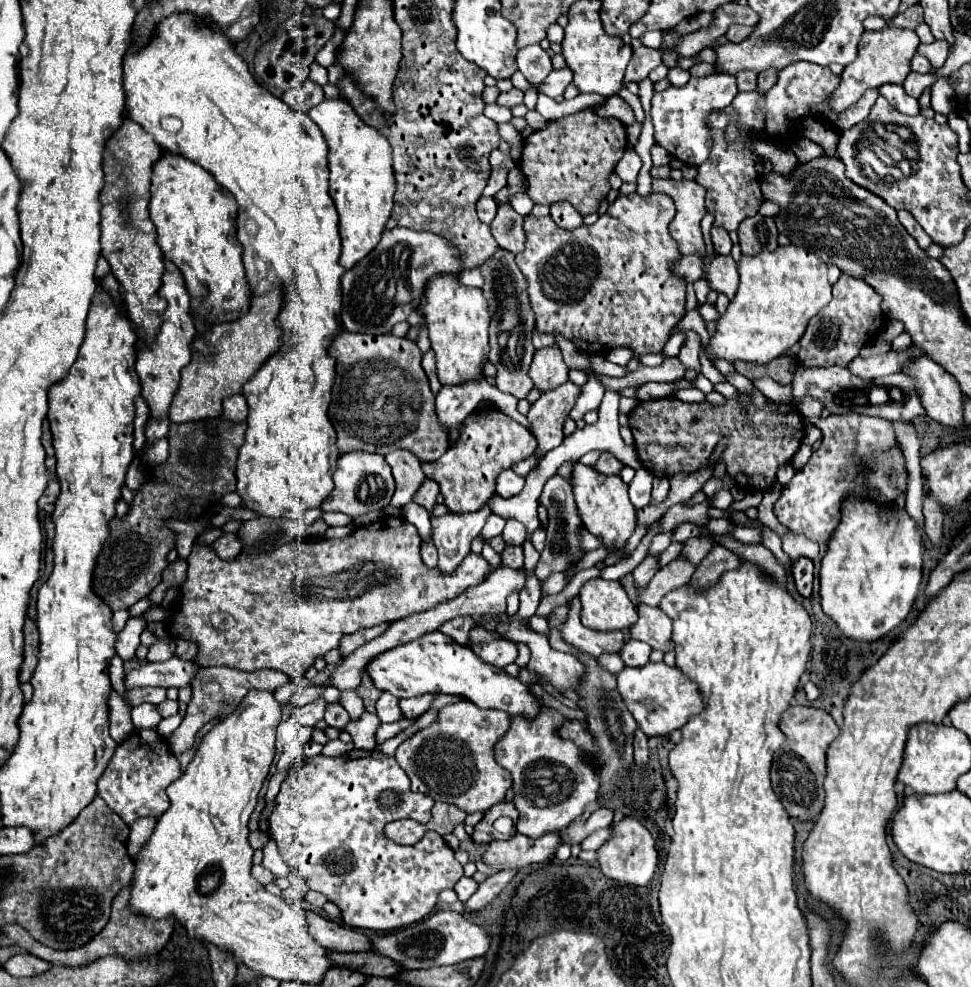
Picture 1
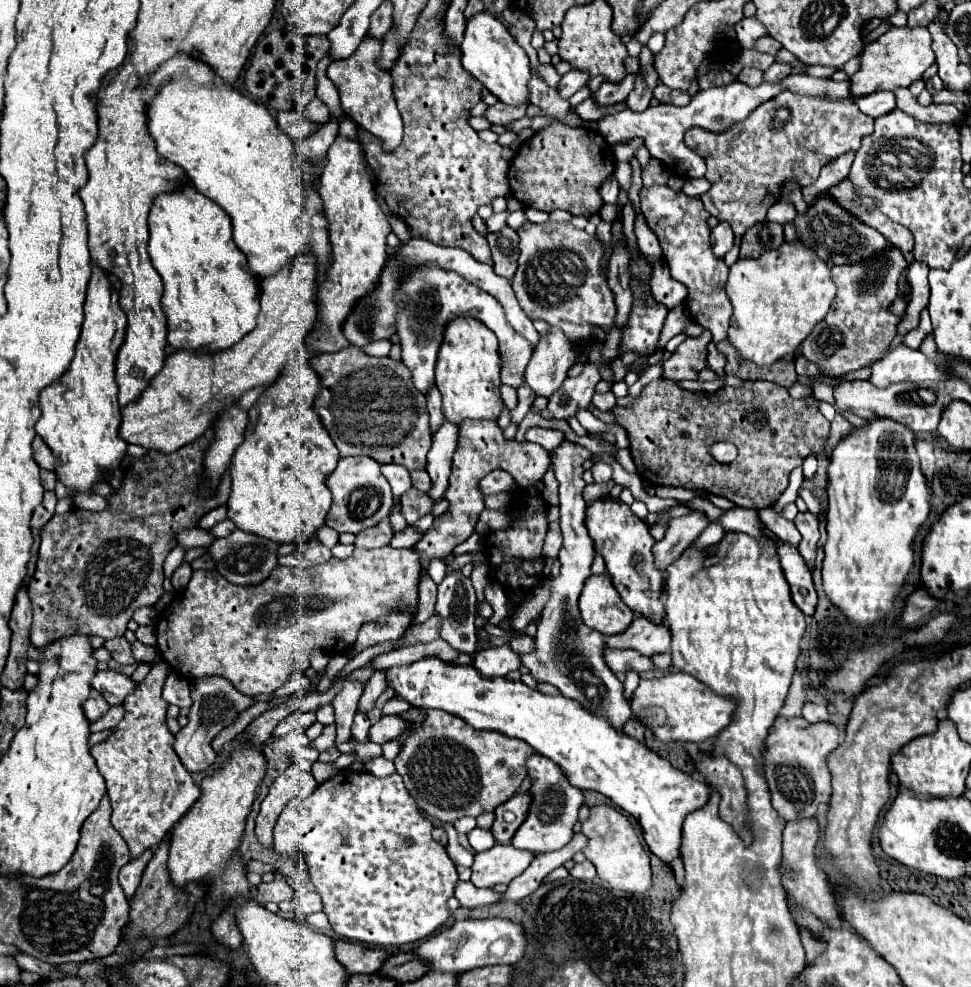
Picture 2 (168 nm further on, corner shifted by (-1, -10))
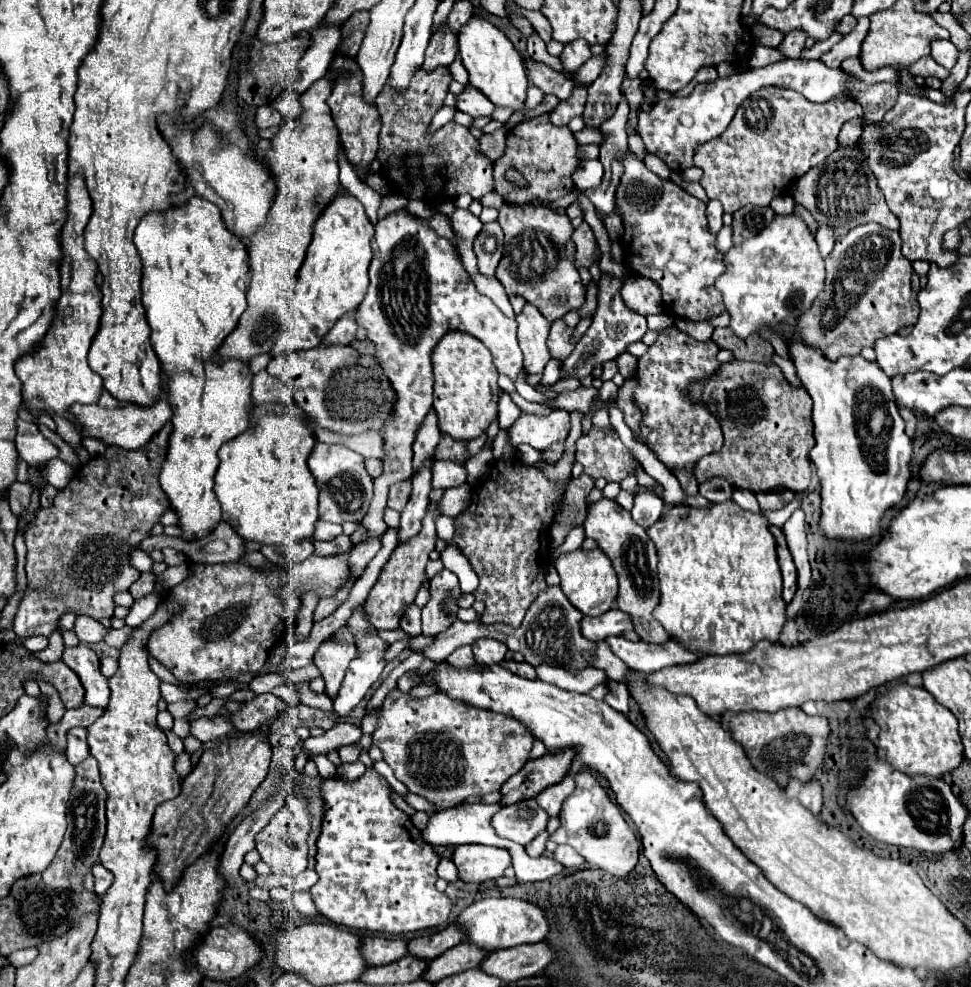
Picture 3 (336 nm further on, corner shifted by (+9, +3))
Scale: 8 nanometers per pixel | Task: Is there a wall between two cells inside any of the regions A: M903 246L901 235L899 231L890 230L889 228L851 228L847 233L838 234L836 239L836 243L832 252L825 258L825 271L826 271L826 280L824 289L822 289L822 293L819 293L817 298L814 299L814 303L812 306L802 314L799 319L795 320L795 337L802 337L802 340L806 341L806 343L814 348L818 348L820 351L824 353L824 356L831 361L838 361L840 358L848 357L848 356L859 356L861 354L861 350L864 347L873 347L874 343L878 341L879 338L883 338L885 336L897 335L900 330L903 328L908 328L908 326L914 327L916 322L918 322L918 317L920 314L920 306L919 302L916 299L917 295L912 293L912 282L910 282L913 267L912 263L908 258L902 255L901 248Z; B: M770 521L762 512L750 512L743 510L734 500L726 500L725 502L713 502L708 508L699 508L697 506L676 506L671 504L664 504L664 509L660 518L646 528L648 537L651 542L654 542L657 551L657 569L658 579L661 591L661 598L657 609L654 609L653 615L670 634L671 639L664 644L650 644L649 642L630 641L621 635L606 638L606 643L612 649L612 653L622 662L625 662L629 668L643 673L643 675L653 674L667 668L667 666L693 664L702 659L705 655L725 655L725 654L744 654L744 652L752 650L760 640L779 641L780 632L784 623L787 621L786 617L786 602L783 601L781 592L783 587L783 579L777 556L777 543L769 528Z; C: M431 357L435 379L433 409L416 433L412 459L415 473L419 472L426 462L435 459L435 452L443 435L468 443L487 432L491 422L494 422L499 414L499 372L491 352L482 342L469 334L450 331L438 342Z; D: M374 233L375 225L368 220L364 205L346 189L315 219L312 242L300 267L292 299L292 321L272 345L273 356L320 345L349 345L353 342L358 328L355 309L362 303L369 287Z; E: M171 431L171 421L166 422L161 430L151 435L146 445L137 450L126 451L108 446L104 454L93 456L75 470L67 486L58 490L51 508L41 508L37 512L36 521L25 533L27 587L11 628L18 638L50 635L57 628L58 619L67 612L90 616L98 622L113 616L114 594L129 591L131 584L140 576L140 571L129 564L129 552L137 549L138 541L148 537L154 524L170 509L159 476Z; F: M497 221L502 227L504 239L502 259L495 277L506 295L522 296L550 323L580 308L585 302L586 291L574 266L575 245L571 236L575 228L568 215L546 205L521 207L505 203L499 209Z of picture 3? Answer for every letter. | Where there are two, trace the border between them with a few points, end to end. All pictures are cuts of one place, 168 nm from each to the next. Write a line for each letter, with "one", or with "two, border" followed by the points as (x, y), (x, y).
A: one
B: two, border (670, 639), (675, 639), (689, 649), (700, 650), (705, 654)
C: two, border (433, 409), (437, 419), (437, 428), (443, 434)
D: two, border (354, 311), (344, 313), (321, 338), (321, 344)
E: one
F: one

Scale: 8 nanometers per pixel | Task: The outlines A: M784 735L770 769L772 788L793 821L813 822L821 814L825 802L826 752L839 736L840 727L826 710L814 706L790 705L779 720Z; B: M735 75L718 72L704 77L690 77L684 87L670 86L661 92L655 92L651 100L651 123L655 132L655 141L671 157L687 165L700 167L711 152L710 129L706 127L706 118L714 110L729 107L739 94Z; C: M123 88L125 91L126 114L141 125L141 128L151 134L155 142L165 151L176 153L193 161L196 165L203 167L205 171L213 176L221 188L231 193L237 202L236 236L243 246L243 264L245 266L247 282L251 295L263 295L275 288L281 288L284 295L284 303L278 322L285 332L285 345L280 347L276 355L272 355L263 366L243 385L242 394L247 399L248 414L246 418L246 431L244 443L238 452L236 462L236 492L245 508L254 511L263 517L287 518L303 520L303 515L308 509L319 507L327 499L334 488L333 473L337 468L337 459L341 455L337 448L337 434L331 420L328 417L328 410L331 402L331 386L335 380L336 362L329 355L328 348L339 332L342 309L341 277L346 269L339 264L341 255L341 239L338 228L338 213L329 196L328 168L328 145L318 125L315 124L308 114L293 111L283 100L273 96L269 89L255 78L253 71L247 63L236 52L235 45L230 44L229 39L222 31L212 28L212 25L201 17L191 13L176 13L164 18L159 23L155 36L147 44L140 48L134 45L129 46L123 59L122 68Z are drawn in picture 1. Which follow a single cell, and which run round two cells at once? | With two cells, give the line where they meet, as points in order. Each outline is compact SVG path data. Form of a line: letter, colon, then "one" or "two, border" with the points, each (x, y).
A: one
B: one
C: one

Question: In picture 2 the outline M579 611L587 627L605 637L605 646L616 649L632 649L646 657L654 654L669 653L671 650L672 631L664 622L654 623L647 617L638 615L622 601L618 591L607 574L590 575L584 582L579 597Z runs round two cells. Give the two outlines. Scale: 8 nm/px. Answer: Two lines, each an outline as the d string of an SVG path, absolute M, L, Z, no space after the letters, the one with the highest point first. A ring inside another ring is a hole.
M591 574L584 582L579 611L582 622L605 638L626 631L637 616L622 601L607 574Z
M636 616L630 627L618 635L605 638L605 646L616 649L632 649L646 657L669 653L672 631L664 622L654 623L647 617Z

